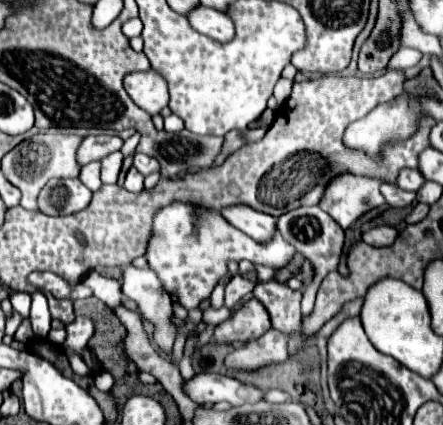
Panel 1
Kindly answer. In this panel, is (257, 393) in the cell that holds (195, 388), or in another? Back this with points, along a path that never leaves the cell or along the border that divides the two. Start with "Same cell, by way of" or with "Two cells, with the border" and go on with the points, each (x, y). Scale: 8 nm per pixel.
Same cell, by way of (208, 385), (233, 398)

